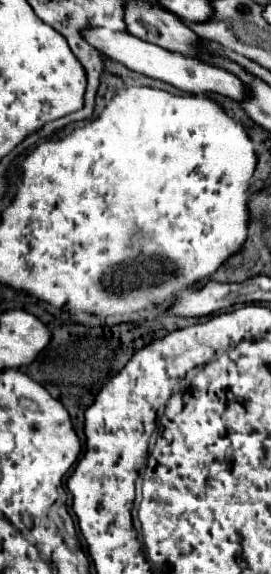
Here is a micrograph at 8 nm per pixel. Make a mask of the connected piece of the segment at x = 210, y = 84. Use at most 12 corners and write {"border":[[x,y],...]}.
{"border":[[86,27],[108,59],[188,93],[250,97],[246,83],[192,55]]}

